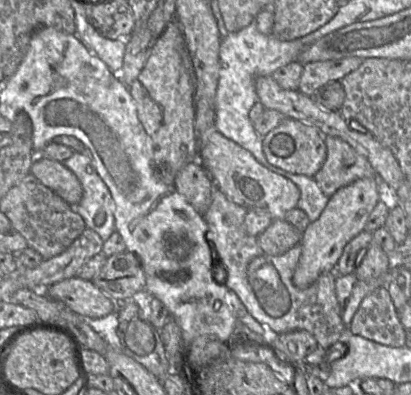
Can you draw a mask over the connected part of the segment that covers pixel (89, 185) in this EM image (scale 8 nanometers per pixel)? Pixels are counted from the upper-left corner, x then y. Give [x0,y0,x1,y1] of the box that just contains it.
[62,152,116,242]

